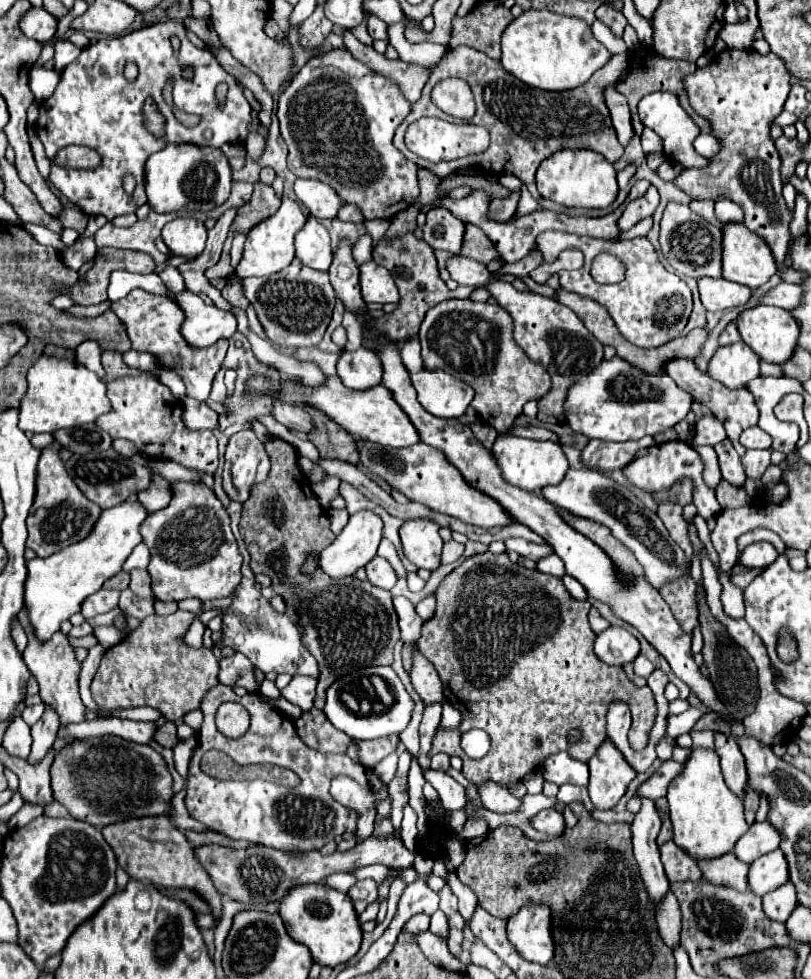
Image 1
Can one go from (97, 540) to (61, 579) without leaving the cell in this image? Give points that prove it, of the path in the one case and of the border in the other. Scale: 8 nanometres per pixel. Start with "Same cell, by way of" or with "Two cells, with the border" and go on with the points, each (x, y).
Same cell, by way of (79, 561)

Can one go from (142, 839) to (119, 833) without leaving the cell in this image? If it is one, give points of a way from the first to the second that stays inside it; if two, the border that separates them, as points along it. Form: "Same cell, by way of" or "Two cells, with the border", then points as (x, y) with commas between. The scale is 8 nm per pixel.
Same cell, by way of (130, 838)

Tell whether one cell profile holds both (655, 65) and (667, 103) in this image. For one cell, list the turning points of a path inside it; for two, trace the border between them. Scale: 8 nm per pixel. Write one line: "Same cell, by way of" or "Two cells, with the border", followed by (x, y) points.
Two cells, with the border (644, 127), (640, 123), (638, 103), (647, 94), (667, 91), (678, 96), (681, 106), (699, 126), (700, 134)

